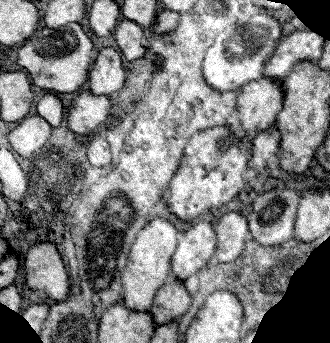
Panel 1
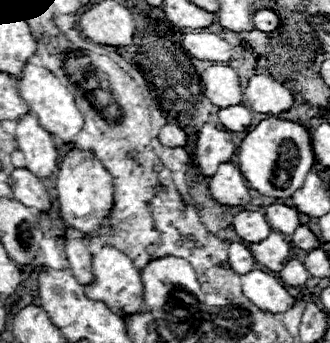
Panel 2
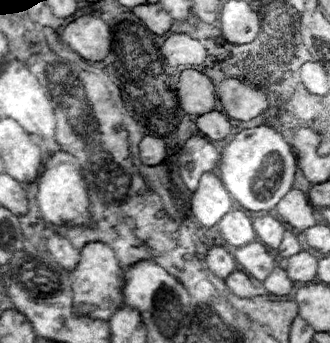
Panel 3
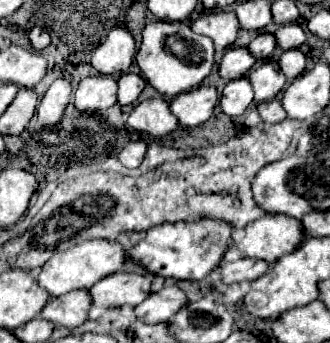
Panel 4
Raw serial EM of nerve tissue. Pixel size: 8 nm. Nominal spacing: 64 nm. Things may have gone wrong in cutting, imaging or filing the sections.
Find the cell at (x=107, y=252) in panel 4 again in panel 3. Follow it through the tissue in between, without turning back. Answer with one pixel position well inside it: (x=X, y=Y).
(x=15, y=92)

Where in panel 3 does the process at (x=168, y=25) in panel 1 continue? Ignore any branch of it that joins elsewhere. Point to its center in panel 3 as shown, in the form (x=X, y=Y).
(x=217, y=260)

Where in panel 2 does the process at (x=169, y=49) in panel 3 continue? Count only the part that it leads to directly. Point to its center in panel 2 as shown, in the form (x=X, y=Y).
(x=203, y=45)

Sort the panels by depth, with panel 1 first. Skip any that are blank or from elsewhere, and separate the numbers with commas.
1, 4, 2, 3

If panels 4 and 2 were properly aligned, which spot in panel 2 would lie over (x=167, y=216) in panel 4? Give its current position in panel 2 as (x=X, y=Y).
(x=122, y=182)

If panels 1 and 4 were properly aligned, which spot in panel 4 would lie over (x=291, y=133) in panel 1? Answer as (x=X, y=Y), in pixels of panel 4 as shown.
(x=280, y=277)

